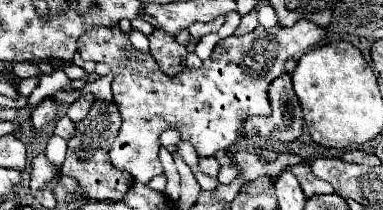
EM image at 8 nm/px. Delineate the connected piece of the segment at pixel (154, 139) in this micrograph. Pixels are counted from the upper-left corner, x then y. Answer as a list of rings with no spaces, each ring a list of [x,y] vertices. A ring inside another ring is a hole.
[[[309,21],[295,23],[295,27],[289,27],[289,29],[273,27],[271,31],[265,31],[263,27],[257,27],[255,31],[247,33],[247,35],[239,35],[239,37],[231,35],[227,39],[221,39],[215,45],[211,57],[207,61],[203,61],[203,65],[199,69],[185,69],[181,75],[169,77],[159,69],[159,65],[151,53],[141,53],[131,45],[127,33],[123,33],[119,29],[119,25],[89,29],[77,41],[79,55],[81,55],[81,59],[91,59],[95,63],[101,61],[111,67],[113,101],[117,103],[119,113],[121,113],[121,129],[109,149],[111,165],[121,171],[131,173],[135,182],[148,184],[153,177],[163,174],[163,167],[159,159],[159,135],[165,129],[179,131],[181,139],[189,141],[195,147],[199,157],[213,157],[217,151],[227,151],[231,145],[235,145],[243,137],[243,123],[249,115],[265,115],[267,117],[271,113],[267,91],[269,91],[269,83],[283,73],[283,63],[289,57],[303,55],[323,37],[325,37],[325,29],[313,27],[313,23],[309,23]],[[135,157],[142,157],[141,169],[137,171],[135,170],[137,167],[135,161],[141,161],[141,159],[135,159]]]

